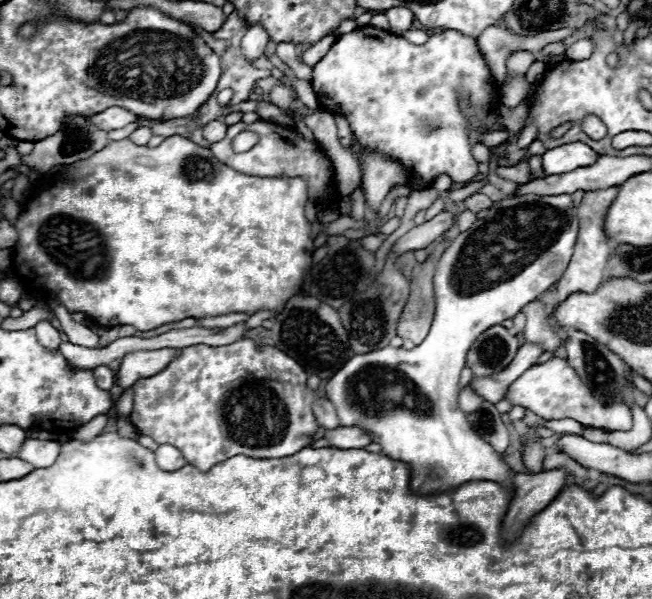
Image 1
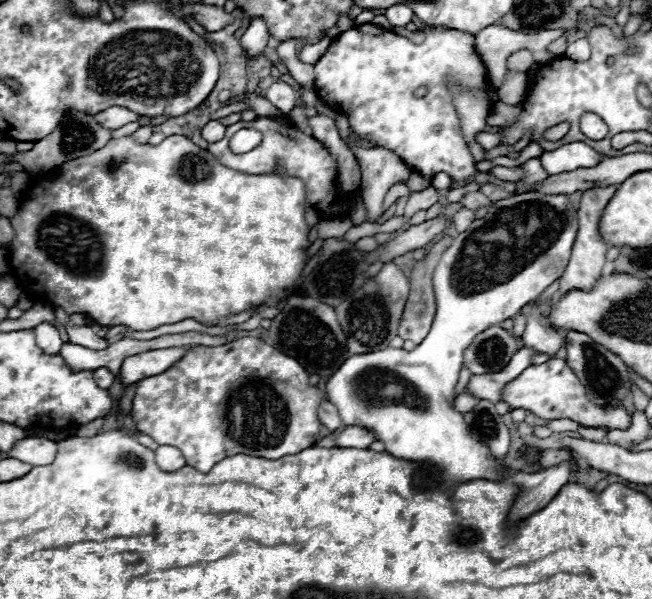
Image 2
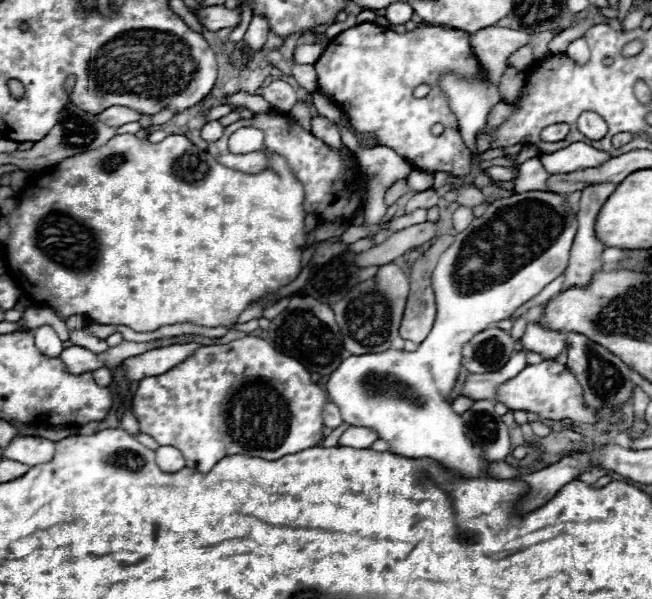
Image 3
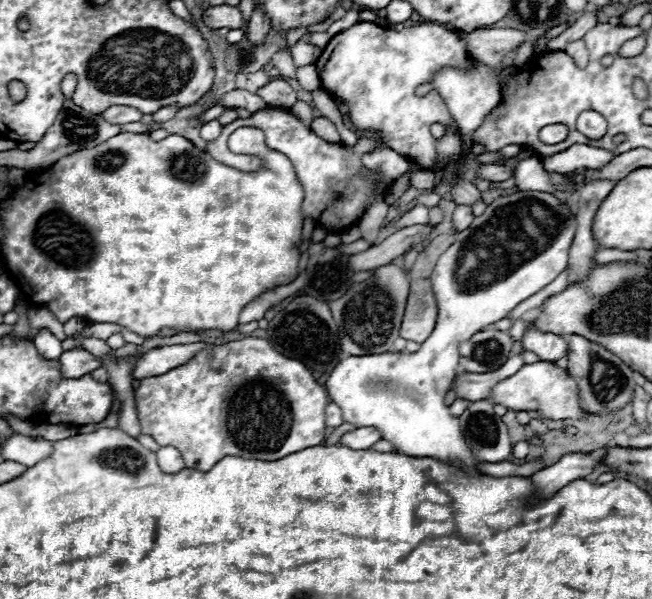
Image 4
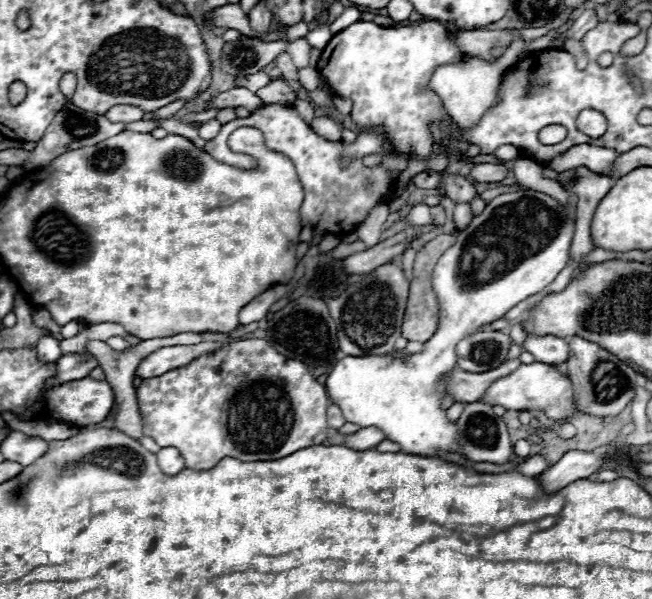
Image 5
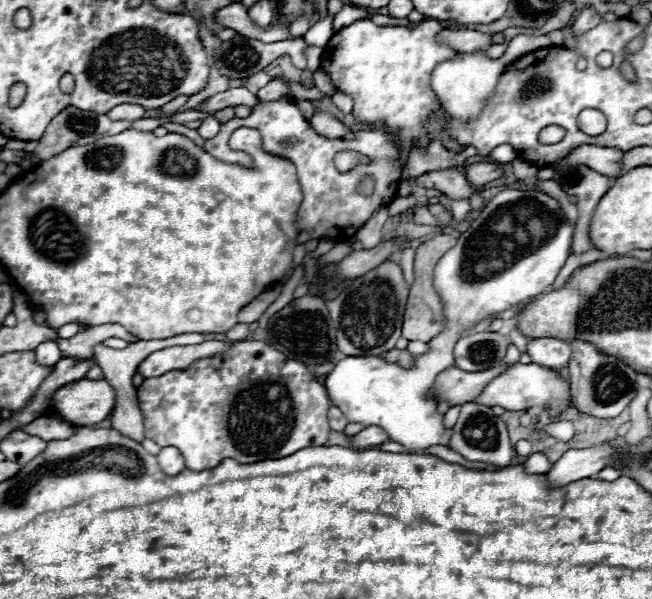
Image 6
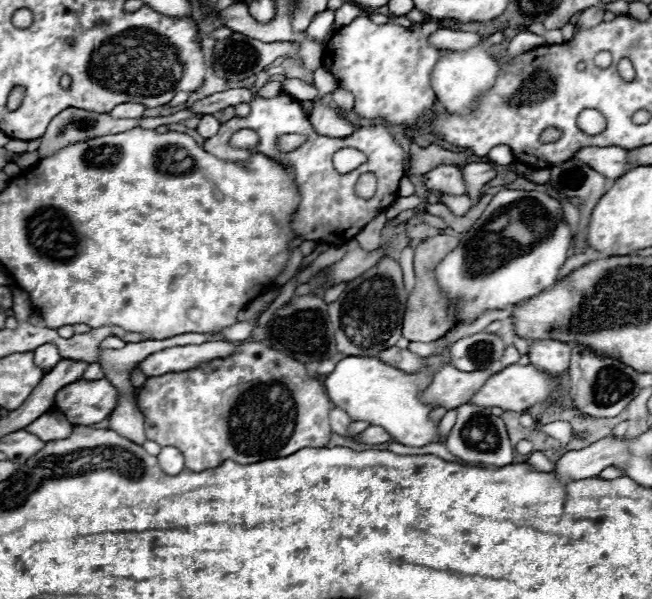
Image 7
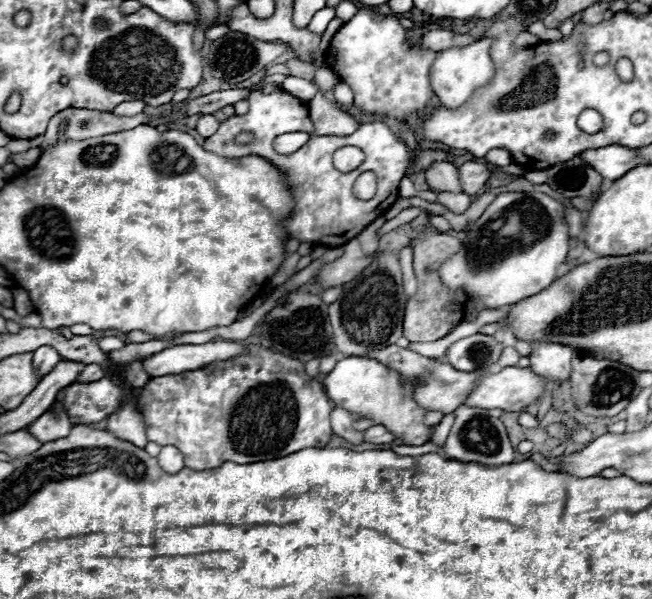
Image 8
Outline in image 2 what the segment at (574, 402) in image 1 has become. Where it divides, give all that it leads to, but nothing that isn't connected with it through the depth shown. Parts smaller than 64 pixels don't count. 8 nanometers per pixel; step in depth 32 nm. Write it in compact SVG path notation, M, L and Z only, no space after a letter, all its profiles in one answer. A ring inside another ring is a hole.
M550 358L544 364L532 364L528 370L524 370L516 380L512 380L504 392L502 400L510 404L510 408L524 408L534 412L536 416L544 420L558 420L558 418L570 418L576 420L582 426L606 426L610 430L628 430L630 428L630 414L624 406L598 406L586 396L586 388L578 380L578 376L572 372L572 368L560 360Z

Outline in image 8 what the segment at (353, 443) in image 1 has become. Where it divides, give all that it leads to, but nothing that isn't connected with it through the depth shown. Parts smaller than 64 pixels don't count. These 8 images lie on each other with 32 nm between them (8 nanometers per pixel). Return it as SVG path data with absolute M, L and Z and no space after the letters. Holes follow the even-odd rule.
M372 426L372 428L364 430L364 442L370 442L370 444L390 444L394 440L396 438L384 426Z

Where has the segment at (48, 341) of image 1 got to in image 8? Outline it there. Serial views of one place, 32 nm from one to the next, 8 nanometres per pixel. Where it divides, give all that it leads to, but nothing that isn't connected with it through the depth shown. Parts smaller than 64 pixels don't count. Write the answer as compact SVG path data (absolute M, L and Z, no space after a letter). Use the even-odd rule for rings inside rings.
M40 346L38 350L34 350L34 366L36 370L40 370L40 376L48 374L48 370L52 370L52 366L56 366L56 362L60 360L62 358L52 346Z

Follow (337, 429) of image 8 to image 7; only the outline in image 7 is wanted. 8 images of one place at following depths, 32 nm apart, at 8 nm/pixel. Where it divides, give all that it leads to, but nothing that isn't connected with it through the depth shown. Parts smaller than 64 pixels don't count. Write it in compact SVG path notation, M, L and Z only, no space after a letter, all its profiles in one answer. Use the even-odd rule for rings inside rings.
M332 408L330 410L330 426L332 426L332 432L342 434L342 436L348 436L350 422L352 420L348 418L348 414L344 414L340 408Z

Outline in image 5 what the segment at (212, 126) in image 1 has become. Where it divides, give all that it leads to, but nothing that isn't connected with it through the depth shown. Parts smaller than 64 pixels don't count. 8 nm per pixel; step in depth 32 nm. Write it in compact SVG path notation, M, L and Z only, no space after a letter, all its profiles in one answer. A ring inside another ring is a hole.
M210 120L210 122L204 122L204 124L200 126L200 136L202 136L204 140L212 140L212 138L216 138L216 136L218 136L220 128L222 128L222 124L220 124L218 120Z

